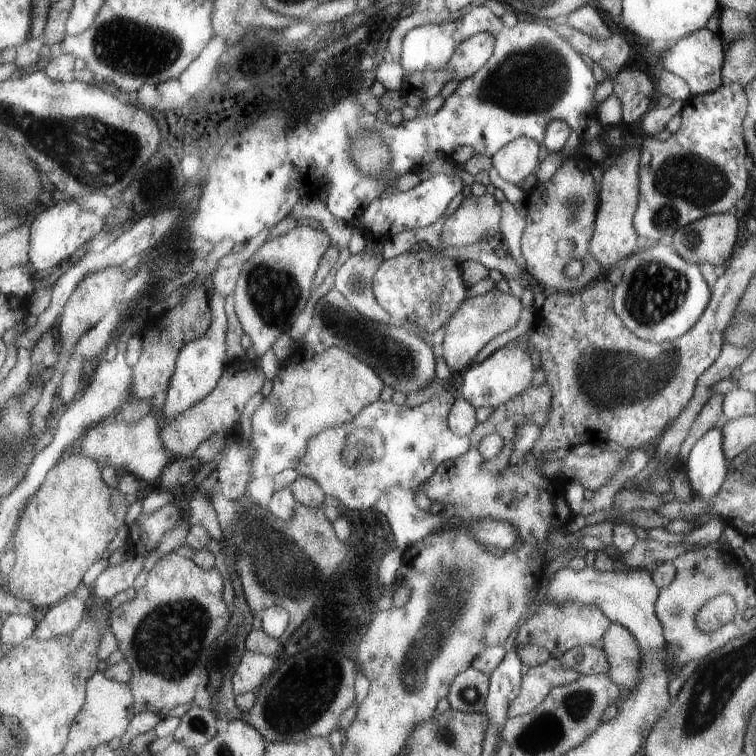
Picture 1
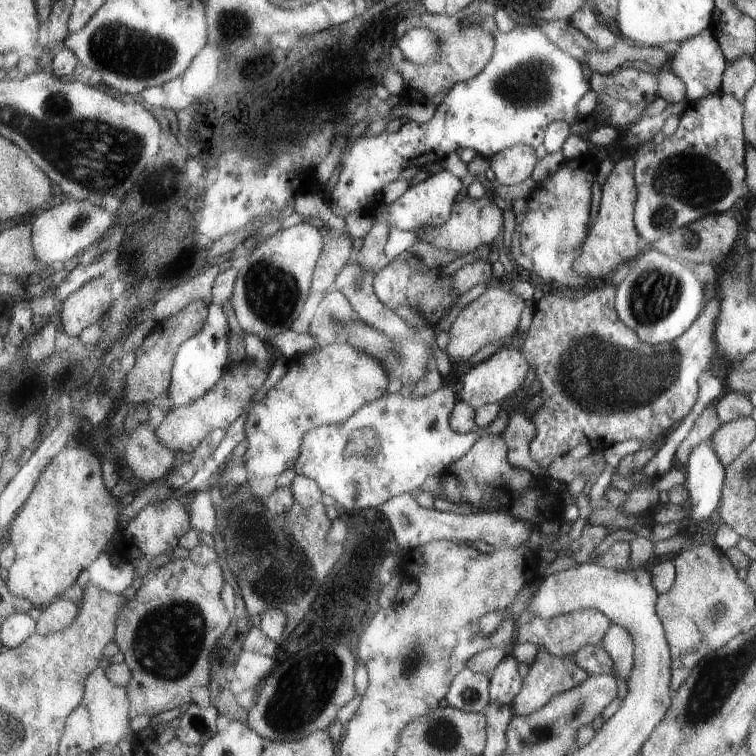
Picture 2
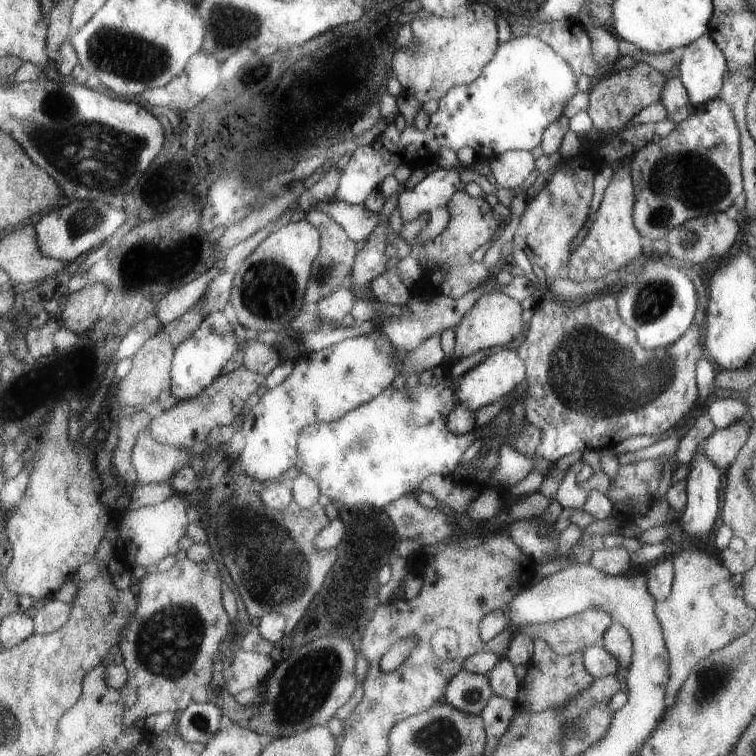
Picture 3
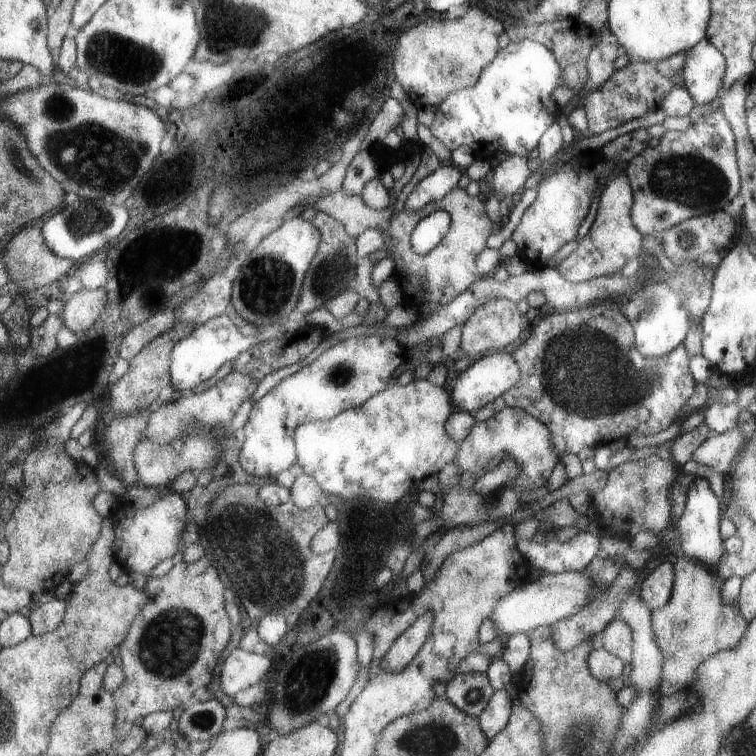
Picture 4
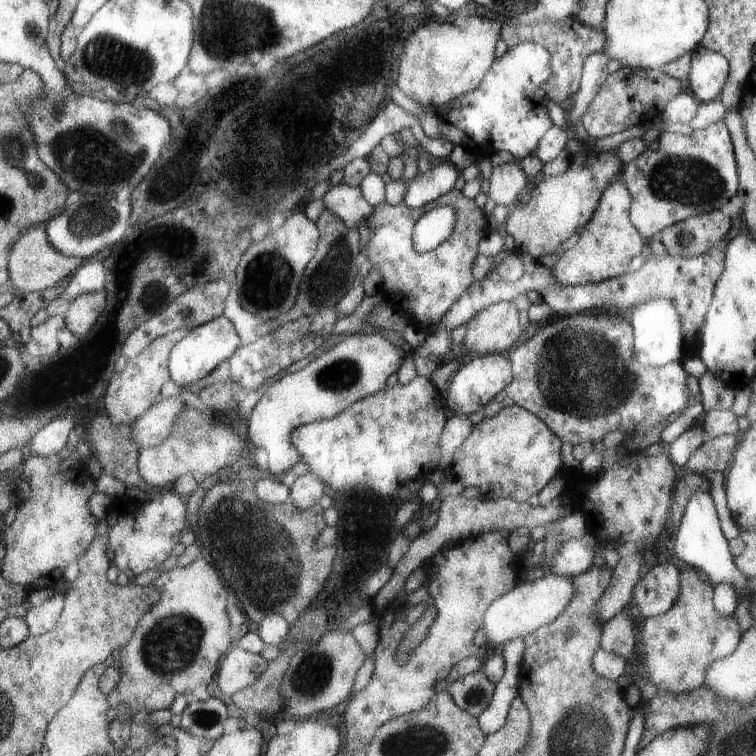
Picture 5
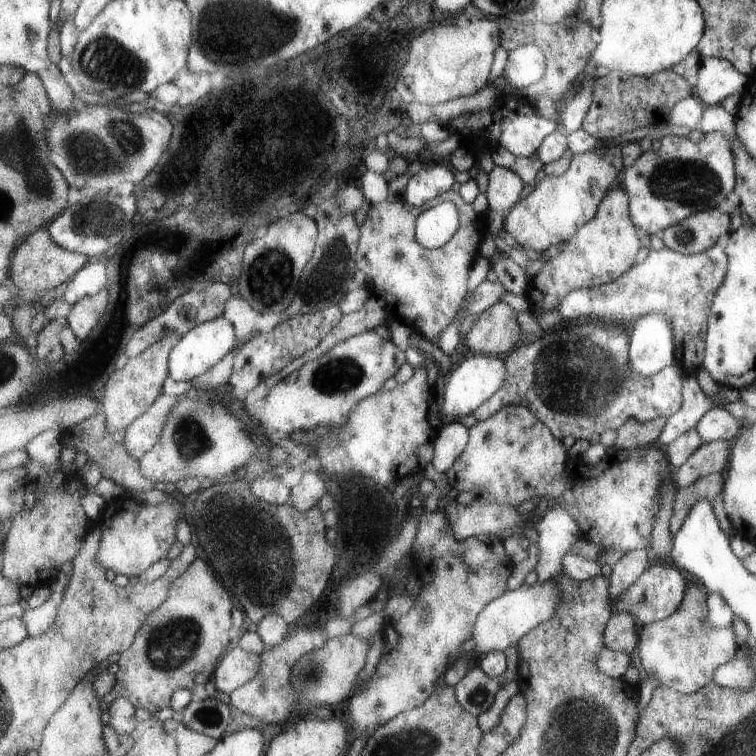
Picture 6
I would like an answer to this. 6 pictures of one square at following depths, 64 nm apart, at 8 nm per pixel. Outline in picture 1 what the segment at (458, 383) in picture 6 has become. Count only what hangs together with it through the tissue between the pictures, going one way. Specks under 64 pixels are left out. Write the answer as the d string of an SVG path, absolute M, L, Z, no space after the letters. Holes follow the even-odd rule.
M505 344L499 352L489 356L481 364L473 364L465 374L463 374L463 400L471 402L475 408L481 406L493 406L499 410L519 394L523 394L527 388L531 388L531 382L535 378L535 362L529 356L529 350L515 348L515 344Z

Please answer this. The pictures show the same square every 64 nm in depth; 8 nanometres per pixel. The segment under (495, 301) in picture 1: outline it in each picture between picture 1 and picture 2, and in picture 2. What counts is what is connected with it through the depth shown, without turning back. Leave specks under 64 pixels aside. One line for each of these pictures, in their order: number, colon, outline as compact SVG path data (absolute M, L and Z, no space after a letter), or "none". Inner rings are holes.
2: M491 284L487 286L487 290L469 306L465 306L461 310L461 314L457 316L457 320L451 326L451 344L449 344L449 358L453 362L453 366L467 366L467 360L477 354L483 346L499 342L501 346L509 346L511 336L519 334L519 322L521 322L521 312L529 302L523 302L519 296L507 292L505 288Z

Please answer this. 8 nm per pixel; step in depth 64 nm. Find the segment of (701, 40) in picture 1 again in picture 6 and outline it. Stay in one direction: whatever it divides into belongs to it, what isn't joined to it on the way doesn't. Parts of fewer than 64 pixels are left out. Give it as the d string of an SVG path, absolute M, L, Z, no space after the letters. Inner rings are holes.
M705 58L699 62L695 80L695 96L703 106L717 106L727 96L741 94L747 86L747 76L737 72L723 58Z

